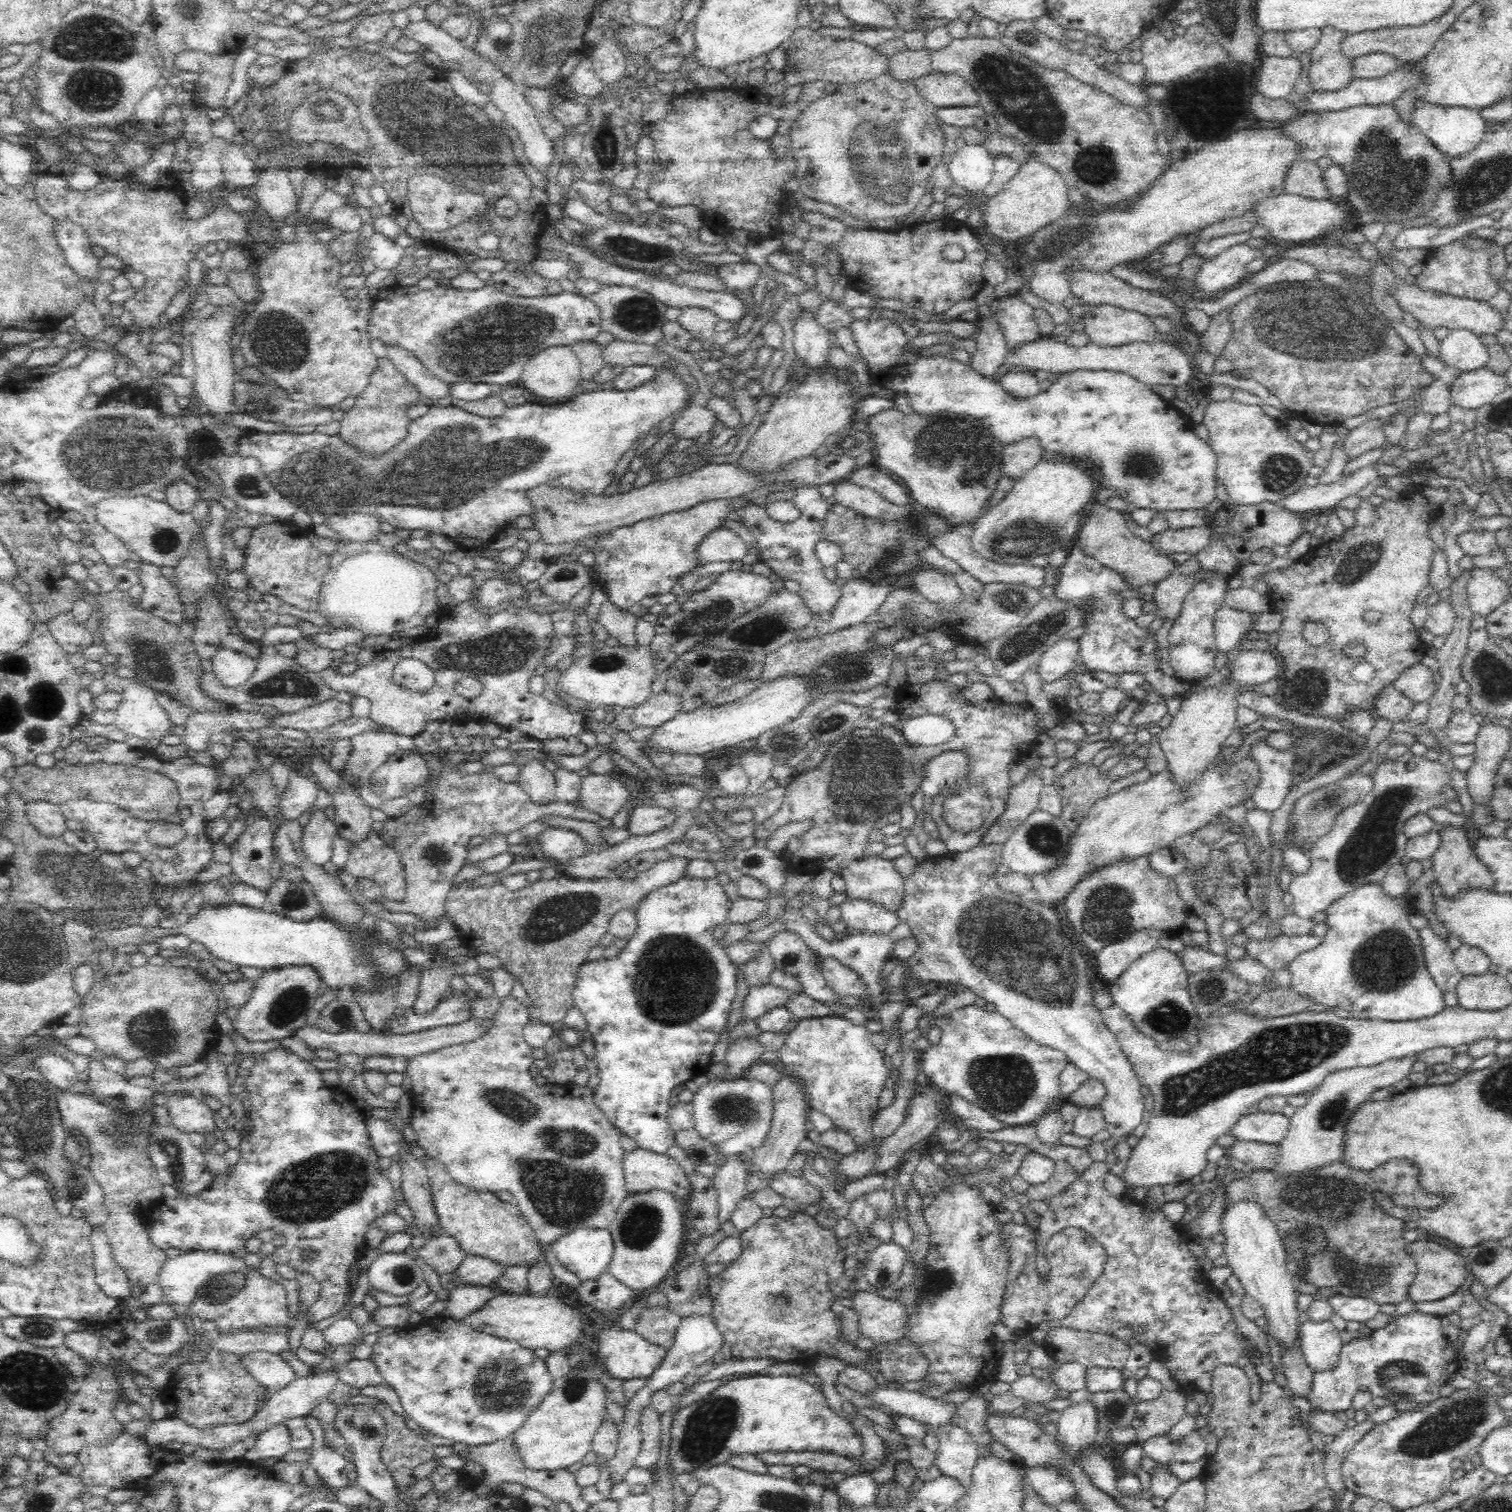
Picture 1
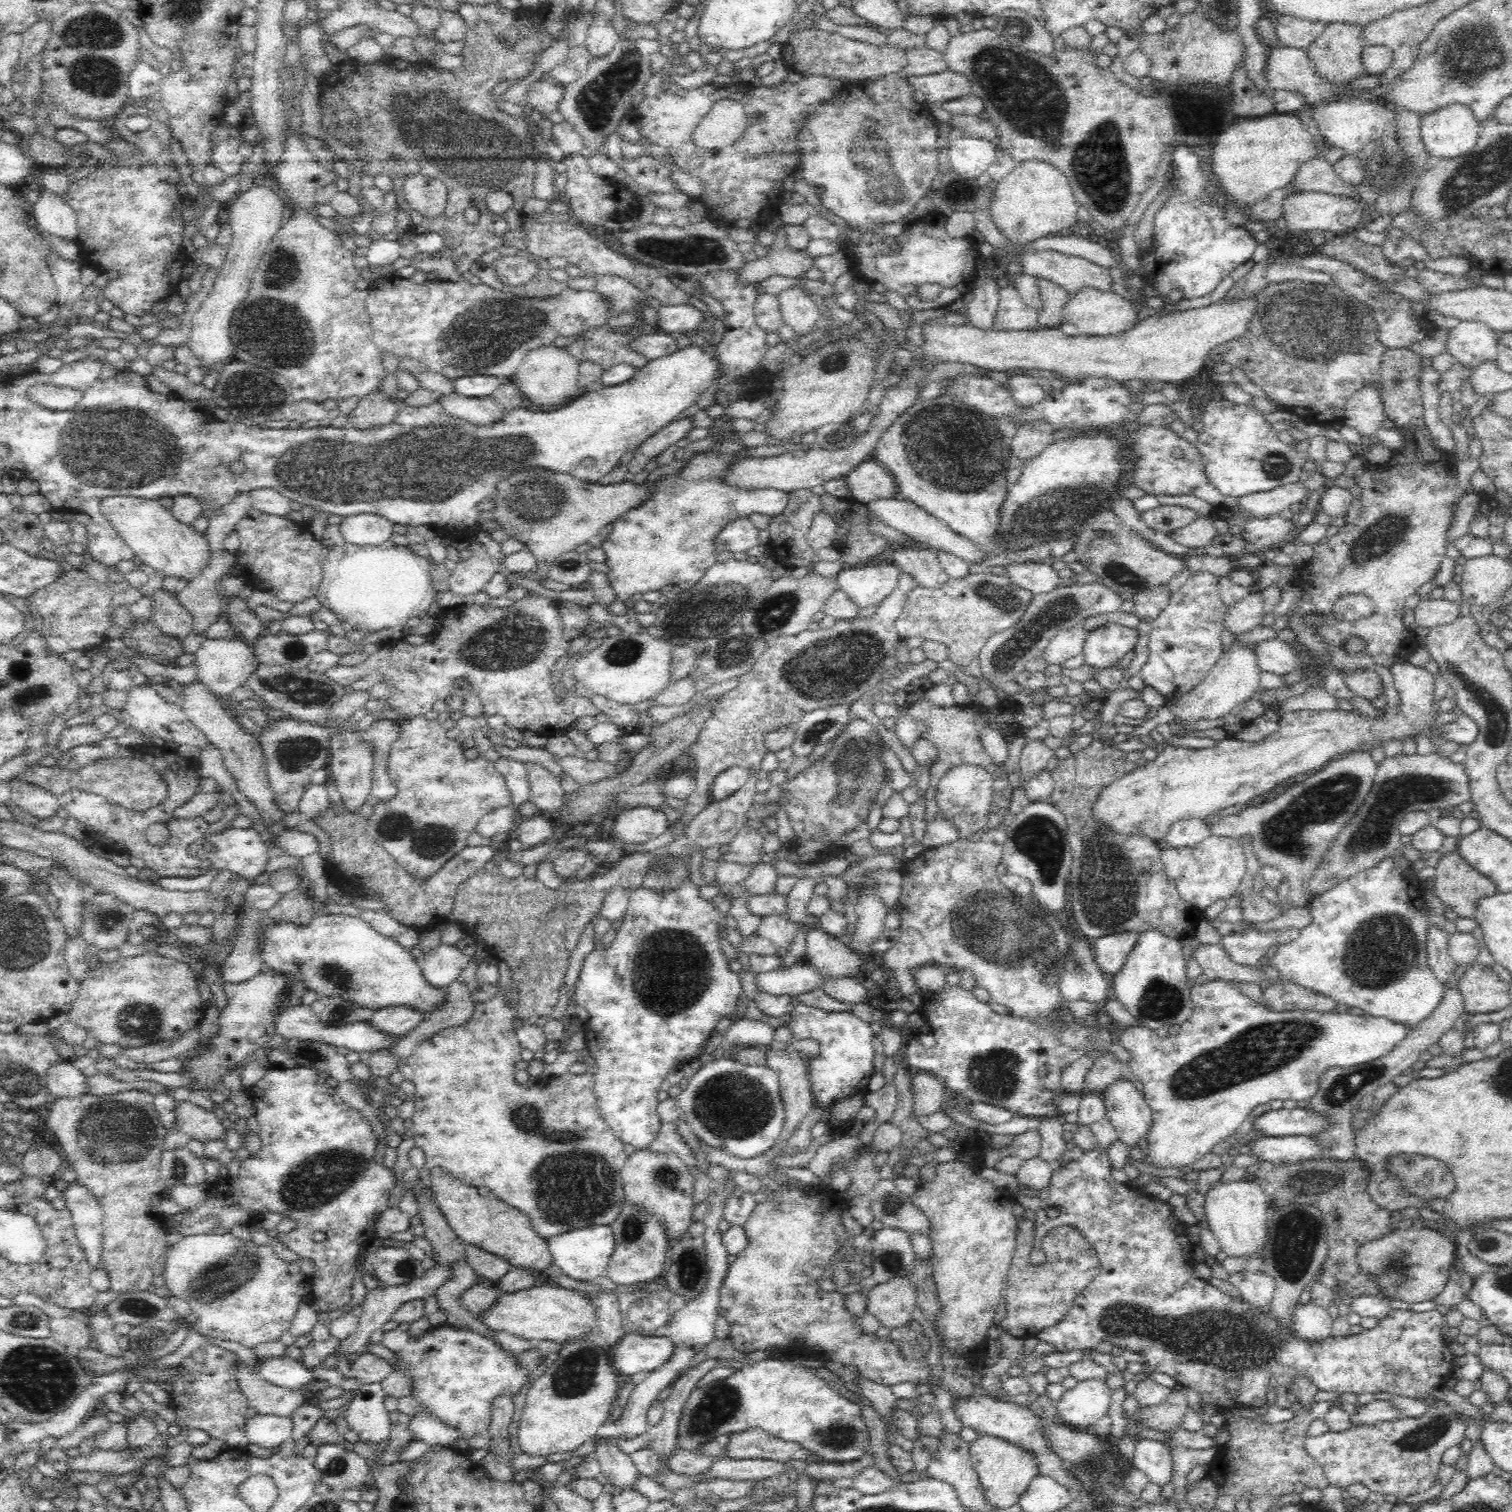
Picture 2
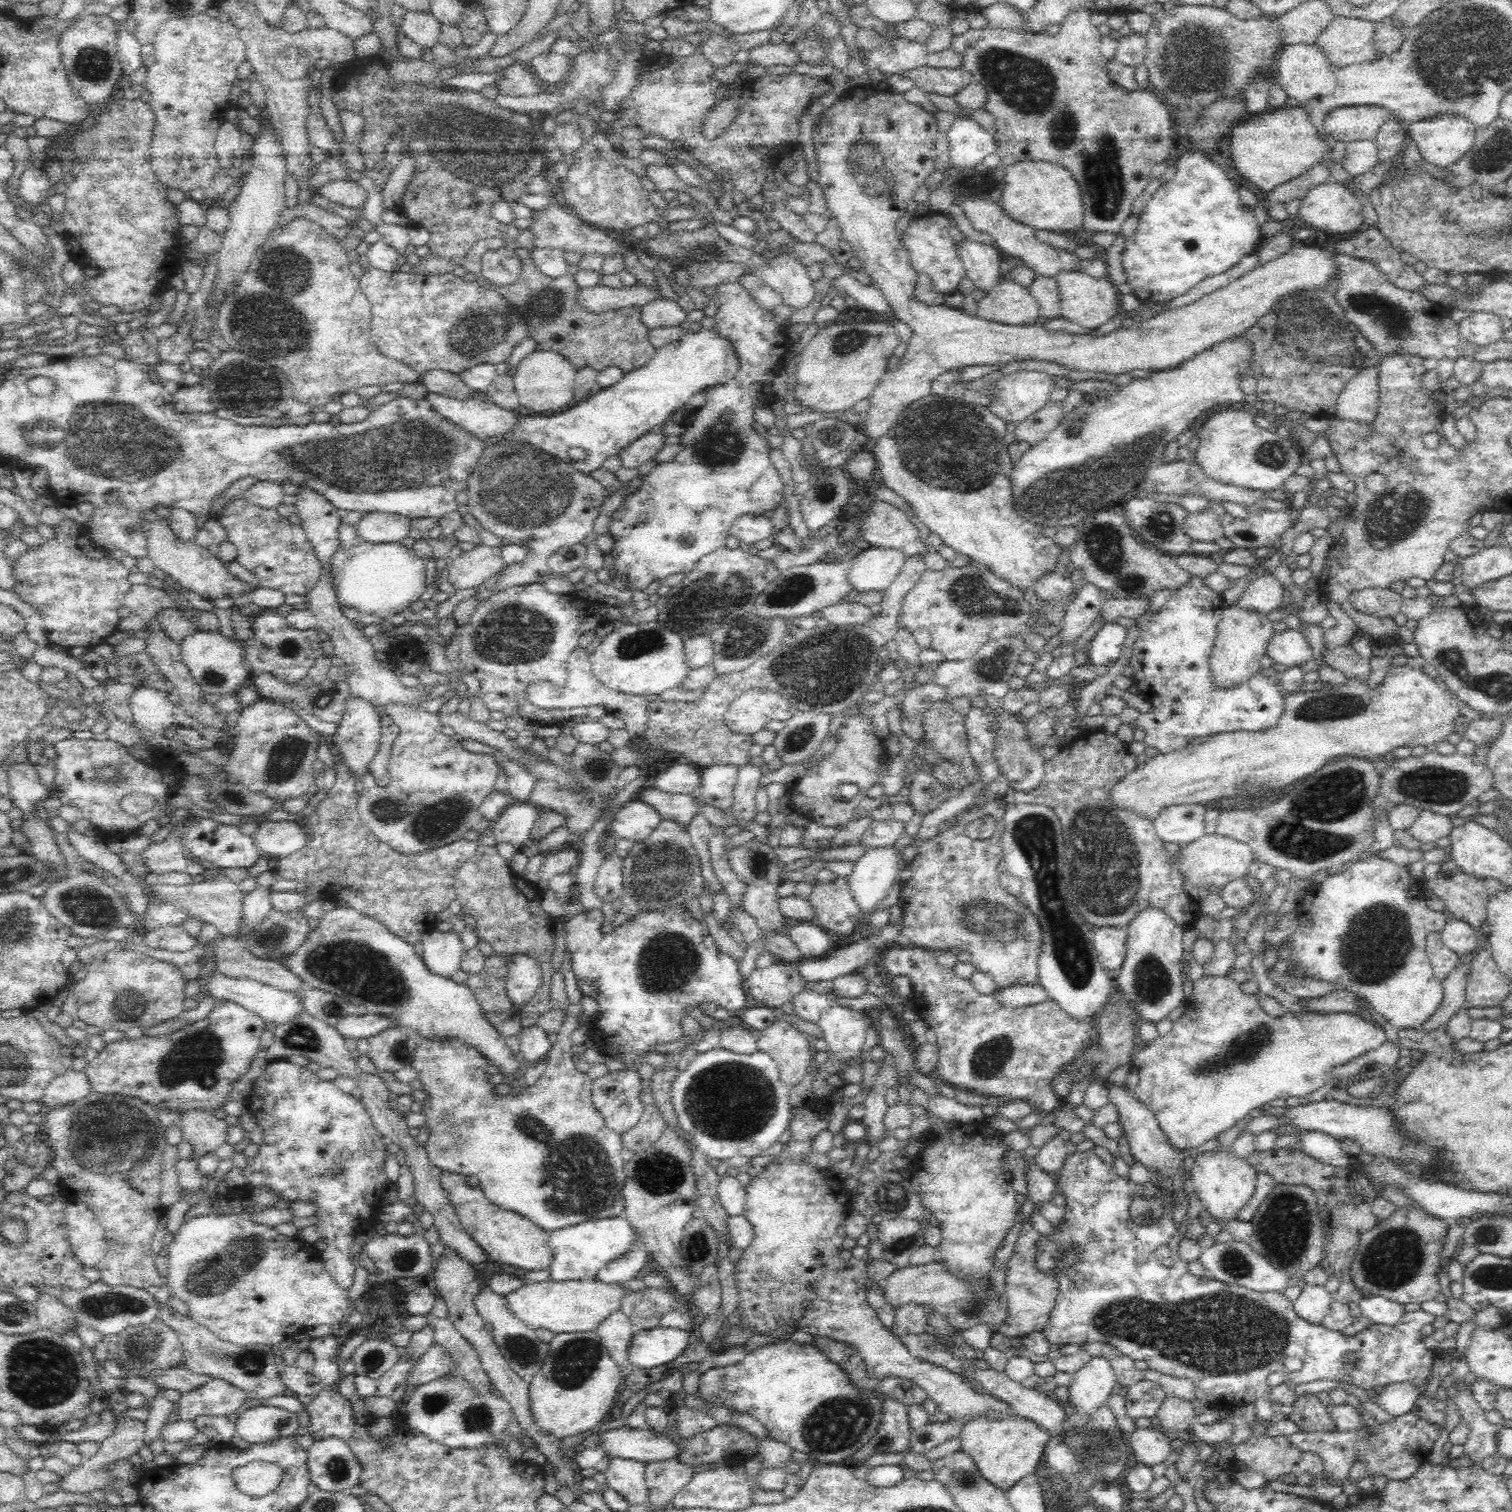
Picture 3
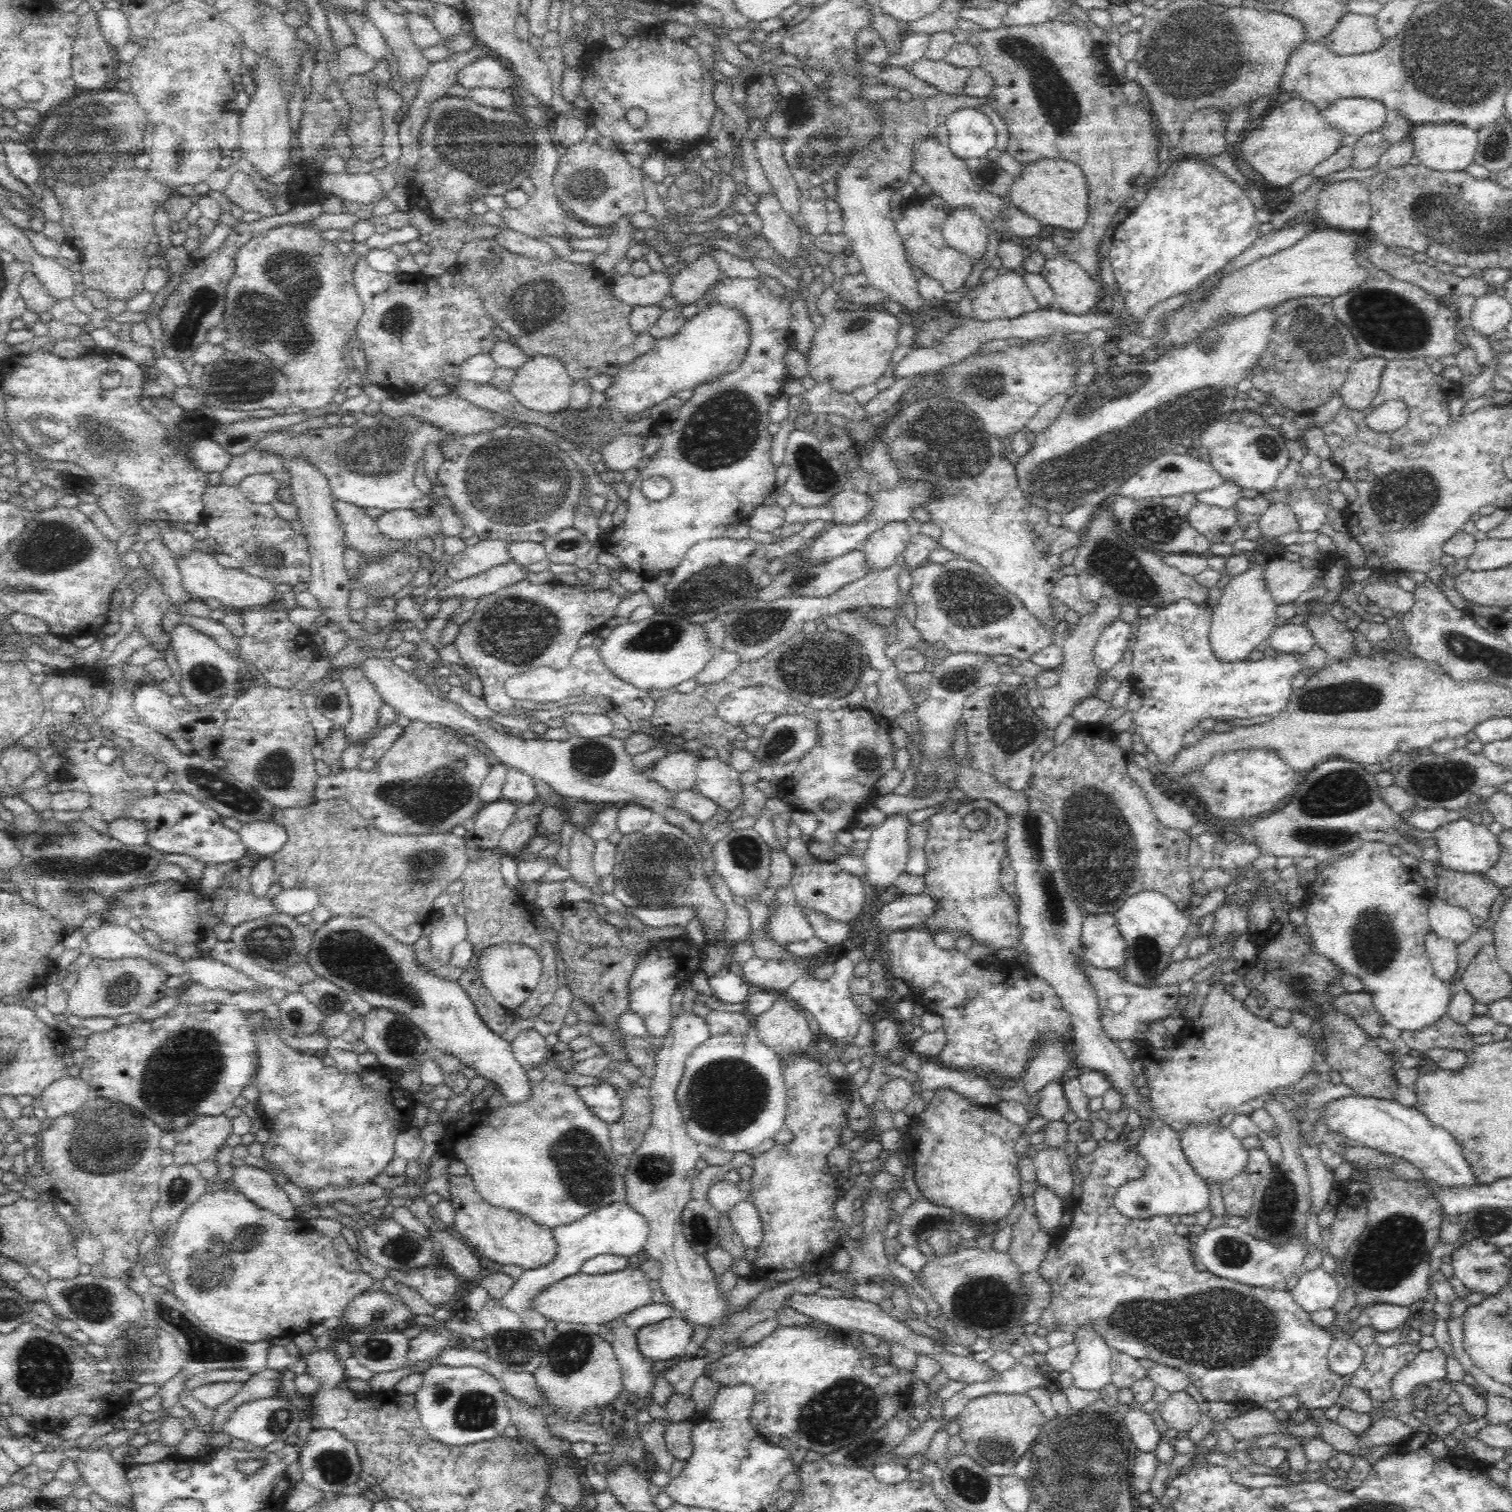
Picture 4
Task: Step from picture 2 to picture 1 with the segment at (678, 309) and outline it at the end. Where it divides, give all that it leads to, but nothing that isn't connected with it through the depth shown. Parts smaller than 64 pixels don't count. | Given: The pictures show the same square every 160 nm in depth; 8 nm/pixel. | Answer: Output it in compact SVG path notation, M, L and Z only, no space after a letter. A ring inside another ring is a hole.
M686 307L680 309L677 322L690 334L709 345L716 335L714 327L718 322L718 316L705 308Z

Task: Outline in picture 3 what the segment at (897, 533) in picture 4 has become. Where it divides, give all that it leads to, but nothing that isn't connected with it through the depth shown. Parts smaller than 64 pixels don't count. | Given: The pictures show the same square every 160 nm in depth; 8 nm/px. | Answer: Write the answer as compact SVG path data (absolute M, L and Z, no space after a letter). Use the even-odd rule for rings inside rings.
M865 545L865 550L854 557L849 579L853 590L885 592L905 563L904 551L894 547Z

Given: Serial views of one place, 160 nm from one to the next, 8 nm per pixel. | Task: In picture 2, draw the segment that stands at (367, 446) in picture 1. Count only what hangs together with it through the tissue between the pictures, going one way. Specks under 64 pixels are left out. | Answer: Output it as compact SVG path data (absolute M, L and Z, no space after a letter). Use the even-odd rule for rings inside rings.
M376 392L360 399L360 404L348 414L348 425L352 427L376 427L383 423L390 423L398 409L393 405L395 399Z

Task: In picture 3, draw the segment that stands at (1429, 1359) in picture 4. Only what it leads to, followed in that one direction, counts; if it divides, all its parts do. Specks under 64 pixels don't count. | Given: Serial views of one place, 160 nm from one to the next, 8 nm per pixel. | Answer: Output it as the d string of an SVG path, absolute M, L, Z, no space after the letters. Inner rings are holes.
M1406 1379L1385 1386L1374 1400L1382 1410L1397 1417L1413 1412L1418 1396L1418 1385L1410 1379Z

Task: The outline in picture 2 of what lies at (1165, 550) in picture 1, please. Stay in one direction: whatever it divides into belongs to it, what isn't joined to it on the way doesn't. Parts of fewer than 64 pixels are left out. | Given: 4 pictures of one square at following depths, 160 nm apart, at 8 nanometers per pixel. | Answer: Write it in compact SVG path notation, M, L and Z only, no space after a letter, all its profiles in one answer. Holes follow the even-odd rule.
M1197 516L1192 522L1170 534L1171 538L1193 552L1201 551L1202 547L1208 546L1215 537L1216 529L1212 517Z

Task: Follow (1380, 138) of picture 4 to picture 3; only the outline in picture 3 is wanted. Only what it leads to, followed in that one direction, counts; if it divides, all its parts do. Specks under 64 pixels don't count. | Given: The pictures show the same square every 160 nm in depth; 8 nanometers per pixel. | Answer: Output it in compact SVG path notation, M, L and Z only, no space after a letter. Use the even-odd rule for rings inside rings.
M1372 139L1350 142L1341 164L1350 176L1360 176L1370 172L1379 162L1377 144Z

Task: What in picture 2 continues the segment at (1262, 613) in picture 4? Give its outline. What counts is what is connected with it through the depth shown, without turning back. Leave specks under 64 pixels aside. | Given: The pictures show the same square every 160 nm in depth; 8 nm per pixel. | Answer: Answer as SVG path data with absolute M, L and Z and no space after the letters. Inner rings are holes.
M1232 642L1224 648L1218 662L1212 666L1206 678L1194 688L1192 695L1182 697L1178 702L1168 702L1166 707L1174 716L1175 721L1196 722L1200 720L1214 721L1220 718L1239 702L1250 698L1259 691L1261 672L1257 660L1257 645Z

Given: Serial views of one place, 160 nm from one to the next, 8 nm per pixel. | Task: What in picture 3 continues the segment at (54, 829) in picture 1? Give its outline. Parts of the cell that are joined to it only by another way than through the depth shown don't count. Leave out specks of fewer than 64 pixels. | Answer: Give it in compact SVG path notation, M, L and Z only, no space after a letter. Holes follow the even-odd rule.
M17 762L10 765L6 772L9 784L8 795L13 805L23 813L34 809L51 795L50 790L41 783L37 765L34 763Z

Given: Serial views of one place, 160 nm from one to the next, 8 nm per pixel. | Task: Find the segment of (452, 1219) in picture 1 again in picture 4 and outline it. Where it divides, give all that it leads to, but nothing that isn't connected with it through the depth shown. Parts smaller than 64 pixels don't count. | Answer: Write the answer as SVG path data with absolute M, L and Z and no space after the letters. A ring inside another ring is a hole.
M470 1173L449 1176L449 1184L449 1200L456 1212L452 1229L474 1252L494 1262L516 1264L526 1270L537 1269L553 1261L557 1253L553 1229L539 1226L517 1211L497 1208L485 1202L475 1189Z

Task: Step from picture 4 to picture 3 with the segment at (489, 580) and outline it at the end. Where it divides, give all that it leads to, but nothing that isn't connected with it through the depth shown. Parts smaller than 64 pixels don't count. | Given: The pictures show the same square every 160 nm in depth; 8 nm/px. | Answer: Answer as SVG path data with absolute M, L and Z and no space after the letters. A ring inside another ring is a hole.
M490 439L484 443L486 443L486 446L483 446L483 451L481 452L481 456L479 458L480 462L478 462L475 469L472 470L470 474L467 474L463 480L463 482L465 482L464 494L466 494L465 507L468 508L468 512L474 516L474 520L480 524L480 528L484 528L484 530L492 532L494 536L498 536L504 545L522 545L528 549L527 559L524 560L524 562L505 566L503 567L505 569L504 571L498 571L498 578L496 578L496 582L494 582L494 590L504 591L514 586L544 584L546 580L552 576L552 573L547 565L548 555L552 554L555 550L558 550L561 546L581 543L582 540L588 536L588 534L593 532L592 528L596 518L598 517L600 508L604 503L604 500L606 500L606 498L608 498L611 494L606 491L606 488L598 481L594 480L590 474L576 470L573 463L564 462L561 458L556 458L553 454L545 453L542 449L538 449L538 447L527 443L526 441L498 441L498 439L491 441Z

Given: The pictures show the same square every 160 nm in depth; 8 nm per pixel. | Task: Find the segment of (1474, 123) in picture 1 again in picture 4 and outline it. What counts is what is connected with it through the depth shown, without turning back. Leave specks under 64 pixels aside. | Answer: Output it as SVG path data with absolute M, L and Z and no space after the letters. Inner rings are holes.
M1457 123L1418 125L1413 131L1414 156L1418 157L1426 169L1442 173L1461 172L1473 164L1479 146L1476 131Z

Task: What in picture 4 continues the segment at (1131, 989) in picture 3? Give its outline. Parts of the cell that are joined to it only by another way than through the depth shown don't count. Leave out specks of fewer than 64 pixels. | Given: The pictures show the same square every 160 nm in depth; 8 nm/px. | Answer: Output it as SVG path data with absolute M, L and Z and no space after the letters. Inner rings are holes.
M1214 889L1203 897L1201 904L1188 910L1180 910L1161 891L1139 890L1128 896L1113 912L1118 930L1126 943L1125 960L1122 973L1125 979L1140 986L1145 986L1145 980L1156 973L1161 973L1171 960L1171 952L1180 944L1189 927L1198 918L1210 914L1216 906L1224 902L1224 889Z

